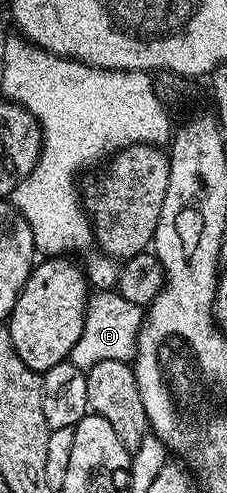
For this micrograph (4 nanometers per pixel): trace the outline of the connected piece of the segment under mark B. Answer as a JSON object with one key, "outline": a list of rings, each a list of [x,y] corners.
{"outline":[[[113,289],[91,293],[86,303],[86,319],[80,332],[80,340],[76,340],[68,361],[87,371],[100,364],[100,360],[124,362],[133,359],[143,317],[143,307],[134,305]]]}

